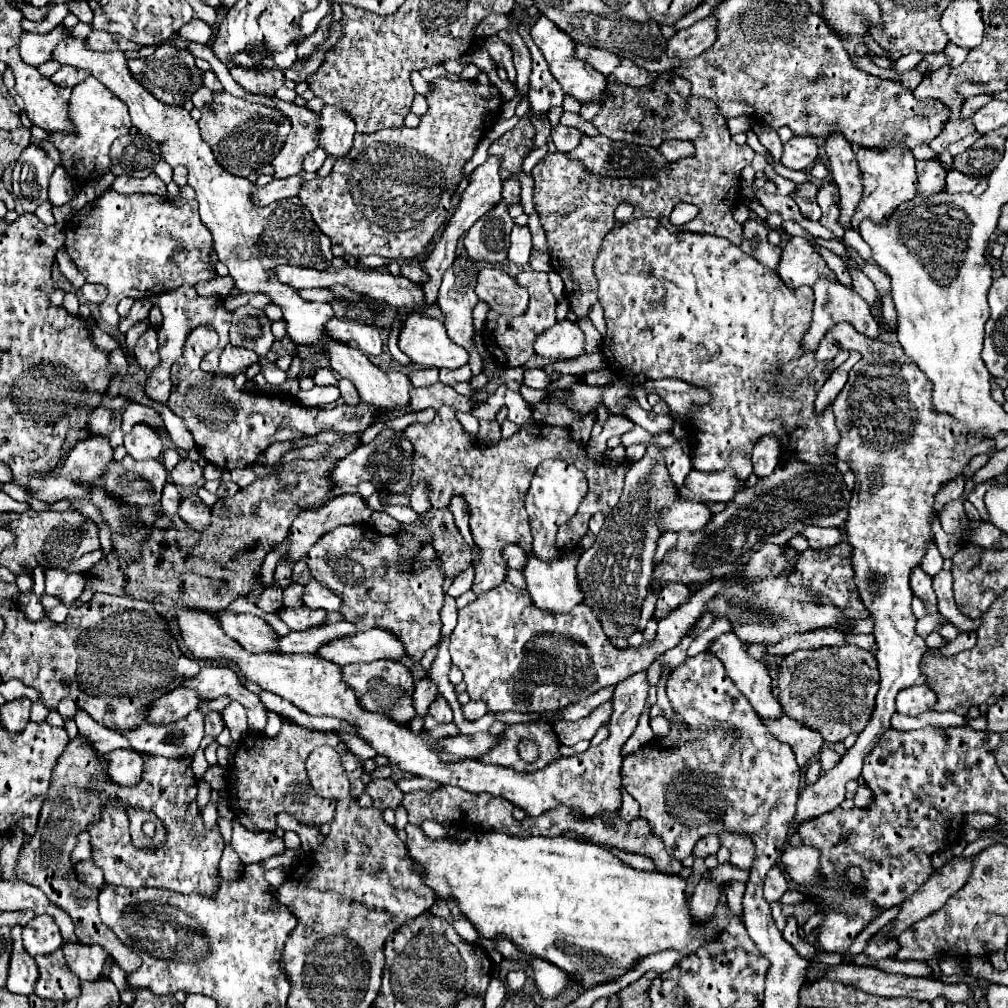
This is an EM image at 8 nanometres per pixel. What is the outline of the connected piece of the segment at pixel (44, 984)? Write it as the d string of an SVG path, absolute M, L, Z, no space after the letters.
M61 949L49 953L47 957L35 957L35 961L39 965L39 981L35 983L37 997L53 1001L79 997L79 977L69 969Z

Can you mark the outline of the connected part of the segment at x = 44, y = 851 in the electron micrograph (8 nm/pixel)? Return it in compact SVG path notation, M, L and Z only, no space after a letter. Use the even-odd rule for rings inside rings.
M77 735L73 741L67 743L67 749L61 753L53 773L51 773L51 785L49 785L49 795L43 803L41 815L39 815L39 825L35 835L31 837L29 845L23 845L21 855L19 855L19 865L17 865L17 875L21 881L31 883L39 887L55 905L59 905L63 911L67 911L75 923L75 931L81 943L97 943L109 951L109 955L117 961L117 965L125 973L133 973L141 967L141 959L137 953L133 953L127 945L123 945L115 933L101 923L99 911L97 911L97 887L81 885L77 881L77 873L71 867L69 855L77 845L79 833L87 831L91 825L99 823L103 803L101 803L101 793L93 793L87 789L91 779L109 779L107 777L107 757L99 755L93 745Z

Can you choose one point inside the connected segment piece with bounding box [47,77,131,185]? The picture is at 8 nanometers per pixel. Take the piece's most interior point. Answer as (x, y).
(98, 117)

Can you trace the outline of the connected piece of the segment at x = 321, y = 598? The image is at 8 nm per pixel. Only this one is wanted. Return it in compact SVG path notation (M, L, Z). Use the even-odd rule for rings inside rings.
M311 579L305 585L305 593L303 593L303 603L309 609L325 609L325 611L339 611L339 605L343 605L343 599L339 599L339 595L331 593L331 589L323 587L319 581Z

